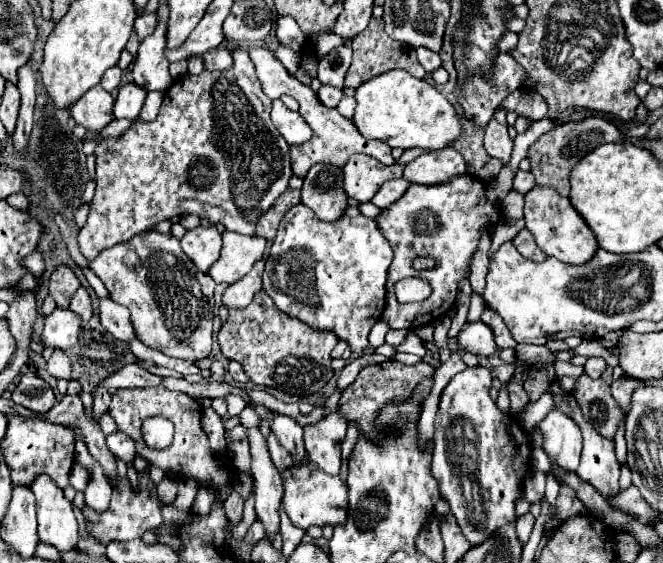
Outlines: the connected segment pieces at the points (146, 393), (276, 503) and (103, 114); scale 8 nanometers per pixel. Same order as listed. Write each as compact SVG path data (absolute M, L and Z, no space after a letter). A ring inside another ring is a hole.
M167 388L117 390L117 394L113 394L111 406L109 406L109 414L113 416L113 420L117 422L121 432L125 432L131 438L135 438L137 454L143 456L145 460L149 460L153 466L163 468L167 474L181 476L181 478L193 478L201 486L211 486L211 488L229 486L233 482L233 468L231 468L231 464L225 458L221 458L221 456L211 452L209 438L207 438L207 434L201 428L201 404L195 398L191 398L189 394L185 394L185 392L171 392ZM149 416L165 416L167 420L173 422L175 438L173 438L169 448L155 450L155 448L149 448L145 444L143 434L141 434L141 424Z
M245 408L241 414L241 424L249 430L249 444L251 444L251 454L253 454L253 466L251 474L255 480L255 510L257 518L265 526L265 538L271 542L279 534L279 508L283 500L283 484L281 484L281 474L275 468L271 454L267 450L267 444L259 432L259 416L251 410Z
M95 86L73 104L71 116L77 120L79 126L87 128L89 132L101 132L107 124L115 120L113 104L115 98L111 96L111 92Z

